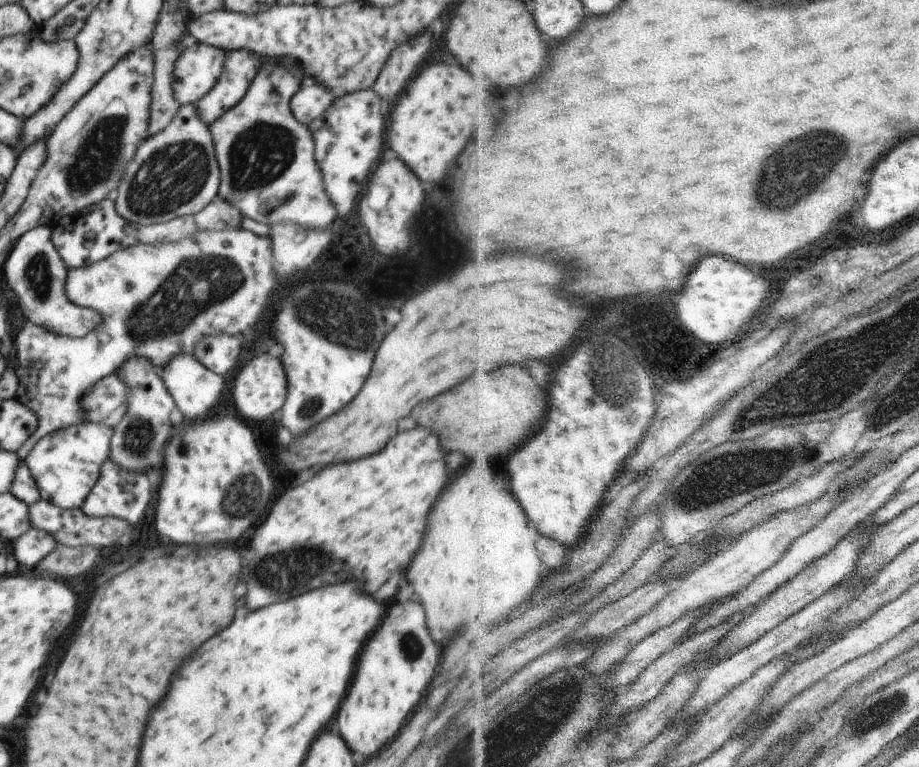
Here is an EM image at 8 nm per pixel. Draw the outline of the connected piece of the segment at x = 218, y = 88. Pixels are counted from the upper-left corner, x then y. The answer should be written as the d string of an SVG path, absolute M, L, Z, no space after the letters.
M246 48L225 51L224 68L218 82L204 98L194 103L202 122L211 125L246 96L258 72L258 62L254 56L260 58L261 55Z

